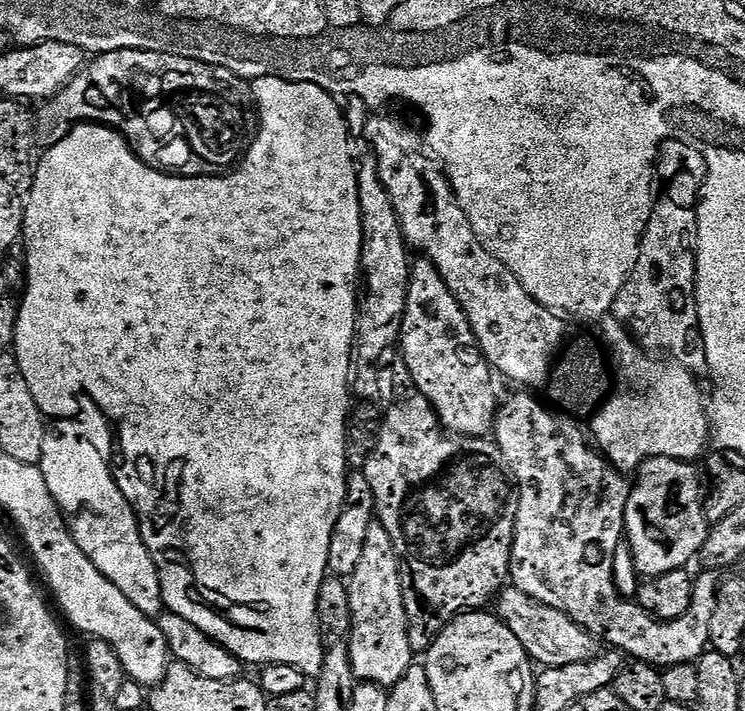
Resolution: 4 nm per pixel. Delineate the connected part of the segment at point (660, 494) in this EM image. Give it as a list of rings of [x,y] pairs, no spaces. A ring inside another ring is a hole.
[[[659,456],[654,460],[648,461],[642,472],[644,477],[642,477],[637,484],[634,484],[634,487],[629,491],[628,501],[626,502],[626,514],[624,515],[624,534],[626,543],[632,547],[632,557],[636,563],[636,570],[640,573],[641,577],[651,578],[654,576],[661,576],[670,570],[678,570],[679,568],[691,565],[691,560],[695,561],[697,557],[699,557],[702,546],[708,537],[710,523],[704,514],[705,497],[702,495],[702,490],[700,492],[700,476],[696,473],[696,467],[697,465],[695,463],[686,460],[671,460],[670,458],[662,458]]]

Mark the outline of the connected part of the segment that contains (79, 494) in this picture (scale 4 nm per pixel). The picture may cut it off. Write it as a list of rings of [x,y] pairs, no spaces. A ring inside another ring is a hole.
[[[60,418],[47,425],[42,448],[42,458],[39,462],[40,472],[47,480],[47,486],[52,491],[60,511],[63,512],[65,521],[71,531],[74,542],[90,558],[90,562],[97,568],[105,578],[138,610],[142,610],[146,615],[153,618],[159,617],[165,611],[164,595],[160,585],[160,575],[156,569],[156,564],[152,560],[152,555],[148,553],[148,548],[144,545],[144,539],[140,533],[140,521],[138,513],[132,506],[132,501],[120,489],[118,481],[112,477],[112,468],[108,465],[106,457],[100,453],[98,445],[92,441],[92,436],[73,418]]]

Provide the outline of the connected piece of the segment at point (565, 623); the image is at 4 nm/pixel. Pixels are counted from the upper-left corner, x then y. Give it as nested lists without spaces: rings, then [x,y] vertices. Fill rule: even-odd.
[[[508,586],[496,600],[496,614],[522,643],[529,659],[541,667],[557,668],[575,662],[590,661],[600,653],[600,642],[566,615],[546,606],[541,600],[530,598],[520,588]]]

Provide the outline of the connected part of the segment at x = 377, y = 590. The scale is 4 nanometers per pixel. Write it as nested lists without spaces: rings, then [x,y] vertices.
[[[374,522],[369,526],[362,558],[359,559],[347,585],[352,630],[346,643],[355,679],[379,684],[385,690],[391,689],[414,663],[414,656],[412,640],[408,637],[408,608],[404,605],[406,580],[402,575],[400,556],[394,550],[390,534],[386,534],[380,523]]]

